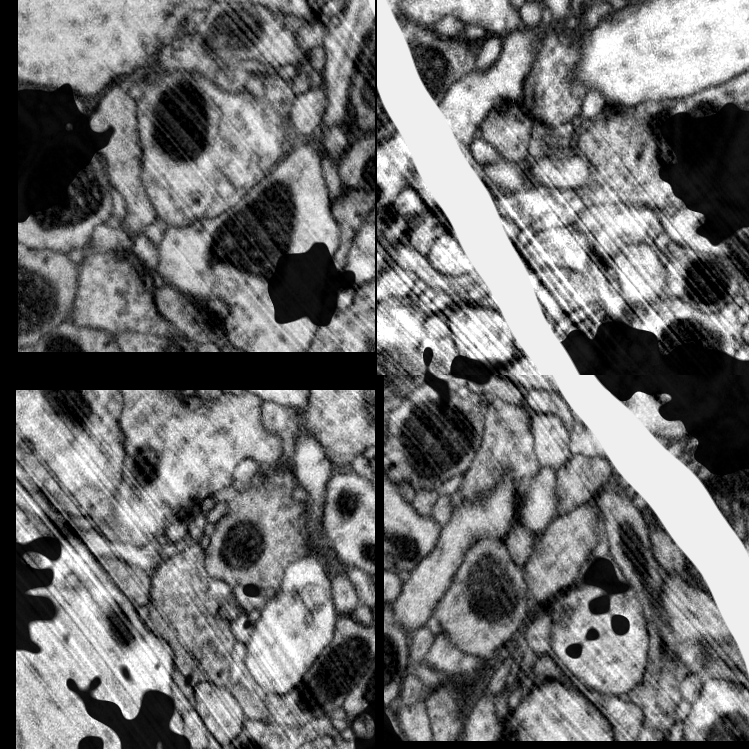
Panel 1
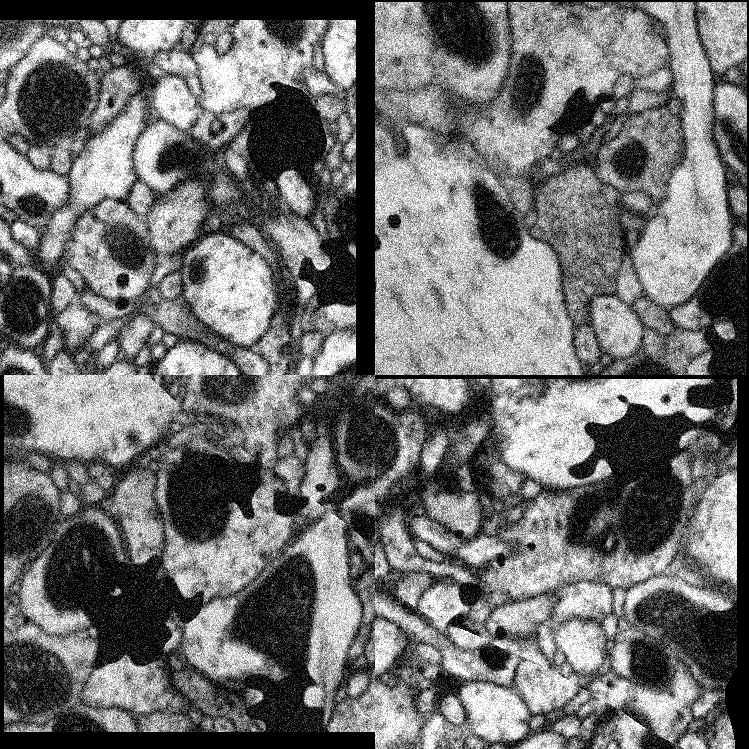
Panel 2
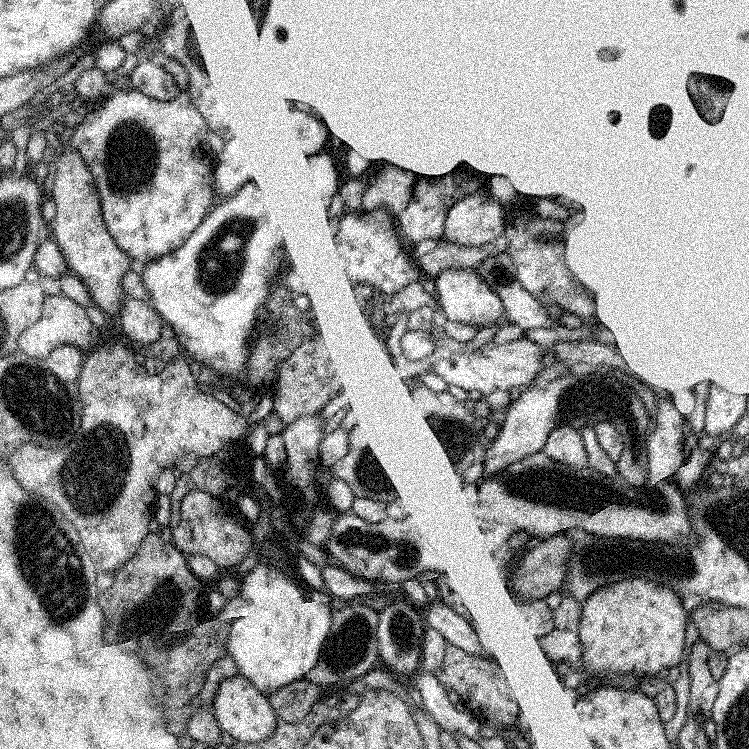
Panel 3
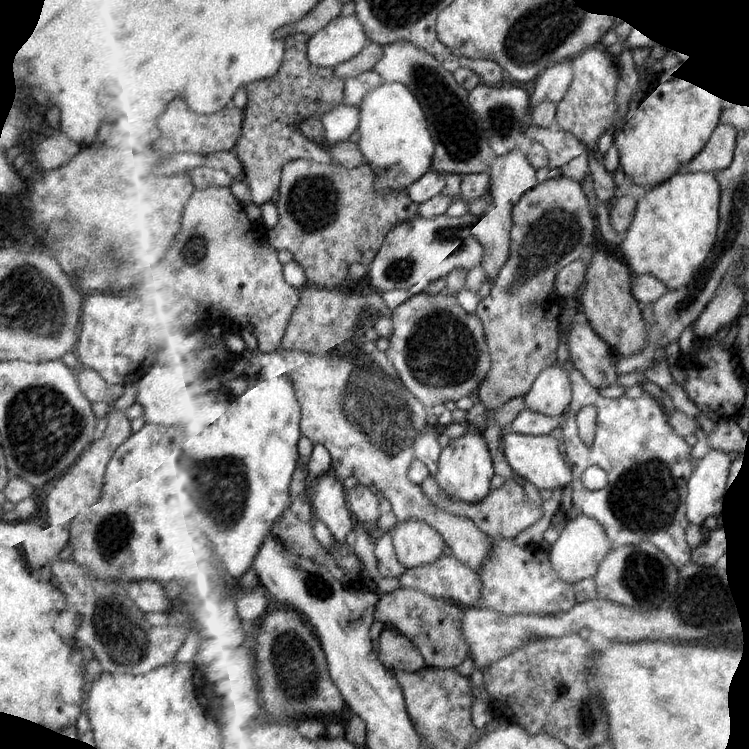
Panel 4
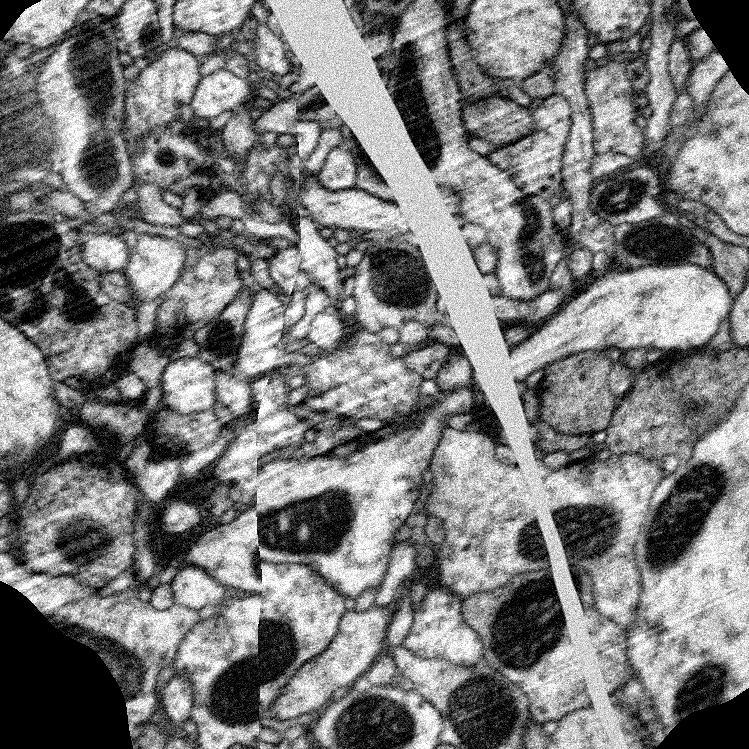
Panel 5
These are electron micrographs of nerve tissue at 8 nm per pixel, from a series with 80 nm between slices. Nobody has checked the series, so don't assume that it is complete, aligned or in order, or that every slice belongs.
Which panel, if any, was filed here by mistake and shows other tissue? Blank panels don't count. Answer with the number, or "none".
none

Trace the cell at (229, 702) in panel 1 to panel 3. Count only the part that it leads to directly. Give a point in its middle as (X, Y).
(245, 714)

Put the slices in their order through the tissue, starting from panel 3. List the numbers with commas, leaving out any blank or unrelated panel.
3, 5, 2, 1, 4

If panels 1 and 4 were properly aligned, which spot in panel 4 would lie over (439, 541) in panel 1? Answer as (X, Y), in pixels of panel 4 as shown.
(480, 259)

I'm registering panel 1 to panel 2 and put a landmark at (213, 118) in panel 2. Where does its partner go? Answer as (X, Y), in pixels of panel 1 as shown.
(585, 463)

